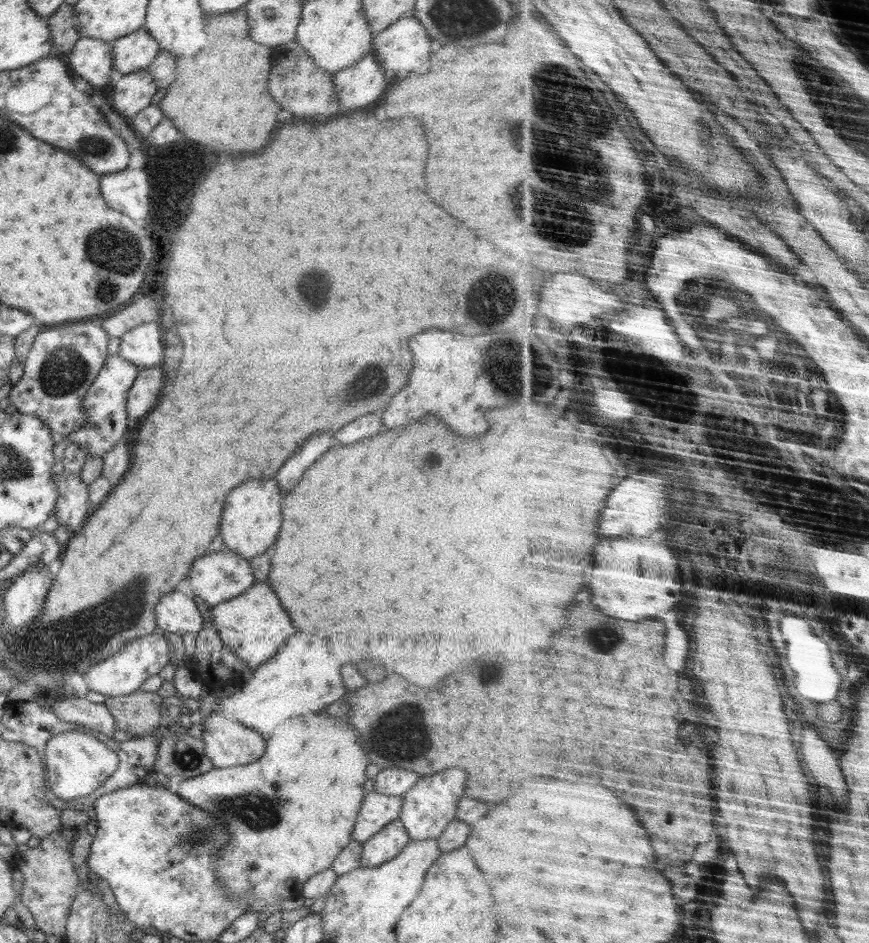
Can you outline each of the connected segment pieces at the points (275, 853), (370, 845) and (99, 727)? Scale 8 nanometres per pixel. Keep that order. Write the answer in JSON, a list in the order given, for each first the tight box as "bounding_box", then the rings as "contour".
[{"bounding_box":[178,712,368,920],"contour":[[[322,712],[311,713],[308,716],[300,716],[292,718],[282,725],[278,726],[268,738],[264,754],[254,762],[246,765],[228,767],[227,769],[212,769],[200,776],[194,778],[184,779],[180,786],[178,786],[178,794],[181,798],[186,799],[188,803],[218,816],[222,822],[228,822],[230,830],[232,830],[232,842],[224,848],[222,856],[218,856],[216,860],[216,873],[218,879],[228,887],[228,897],[232,900],[242,901],[244,905],[248,905],[248,911],[258,911],[258,918],[266,920],[272,913],[280,911],[278,902],[288,897],[301,897],[300,892],[304,883],[315,874],[323,870],[330,869],[332,862],[340,851],[348,846],[352,841],[352,830],[354,828],[355,820],[358,816],[362,801],[365,798],[364,783],[366,782],[366,768],[368,768],[368,755],[364,755],[364,747],[360,745],[360,735],[356,733],[354,726],[351,726],[346,720],[337,720],[328,714]]]},{"bounding_box":[360,818,410,867],"contour":[[[400,818],[388,823],[363,843],[360,867],[378,866],[392,860],[410,841]]]},{"bounding_box":[50,696,119,737],"contour":[[[83,696],[55,701],[50,707],[61,720],[92,733],[101,732],[112,737],[119,728],[116,718],[104,703],[90,702]]]}]

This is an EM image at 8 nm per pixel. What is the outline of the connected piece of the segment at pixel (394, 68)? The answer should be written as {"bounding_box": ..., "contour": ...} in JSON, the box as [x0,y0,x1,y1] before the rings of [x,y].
{"bounding_box":[371,15,432,78],"contour":[[[413,15],[400,17],[394,24],[375,33],[371,46],[376,51],[380,65],[386,69],[391,78],[406,78],[408,72],[426,74],[430,68],[432,40],[428,38],[424,25],[420,24],[420,20]]]}

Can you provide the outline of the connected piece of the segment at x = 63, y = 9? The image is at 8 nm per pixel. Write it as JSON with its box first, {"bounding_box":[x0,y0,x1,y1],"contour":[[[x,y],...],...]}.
{"bounding_box":[48,2,81,53],"contour":[[[66,2],[62,3],[48,18],[52,42],[59,47],[60,53],[70,52],[81,37],[76,21],[74,5]]]}

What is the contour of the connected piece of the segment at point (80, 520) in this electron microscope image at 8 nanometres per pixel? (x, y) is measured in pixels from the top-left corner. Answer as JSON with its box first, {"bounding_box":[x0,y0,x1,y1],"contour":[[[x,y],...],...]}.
{"bounding_box":[54,473,94,535],"contour":[[[60,473],[55,475],[60,498],[56,502],[54,515],[58,526],[63,525],[72,535],[85,524],[85,519],[94,509],[88,498],[88,483],[82,481],[80,473]]]}

